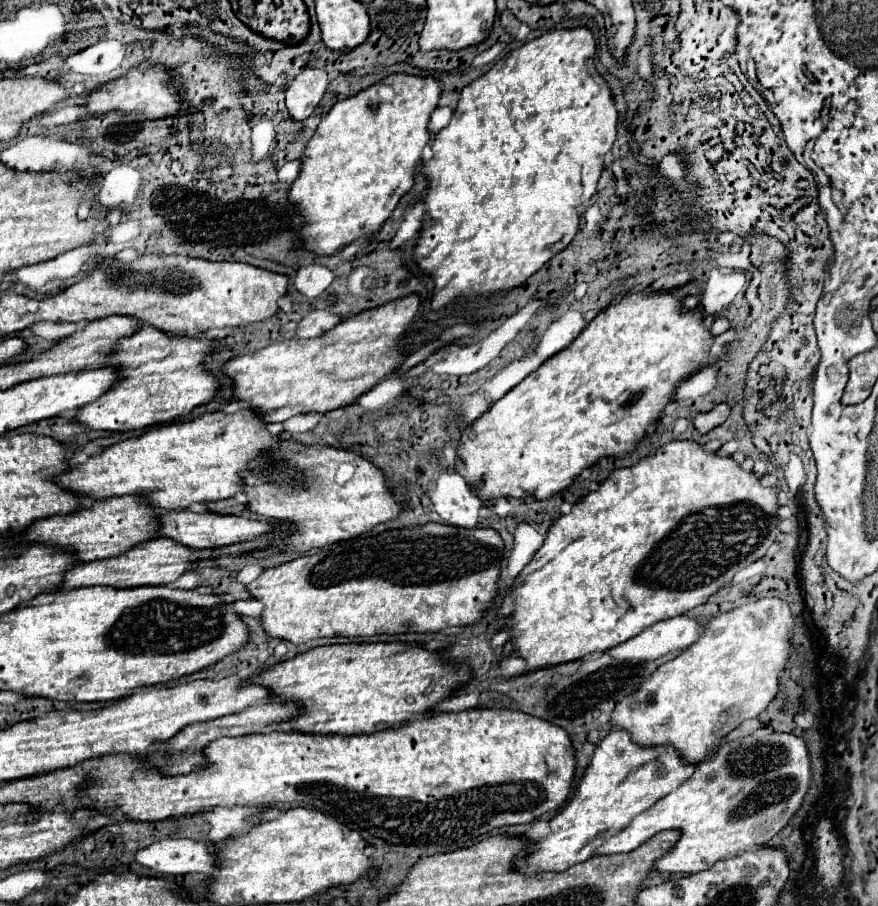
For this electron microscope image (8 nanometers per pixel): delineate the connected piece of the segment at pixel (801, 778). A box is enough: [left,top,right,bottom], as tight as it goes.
[594,727,810,873]

